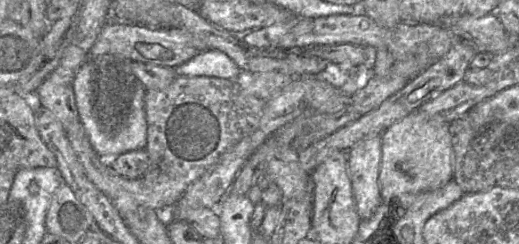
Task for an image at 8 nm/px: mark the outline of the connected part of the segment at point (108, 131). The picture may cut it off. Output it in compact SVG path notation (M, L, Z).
M92 46L71 84L90 144L99 157L108 161L126 152L144 149L147 144L144 102L147 88L133 74L131 61L112 53L95 55Z

